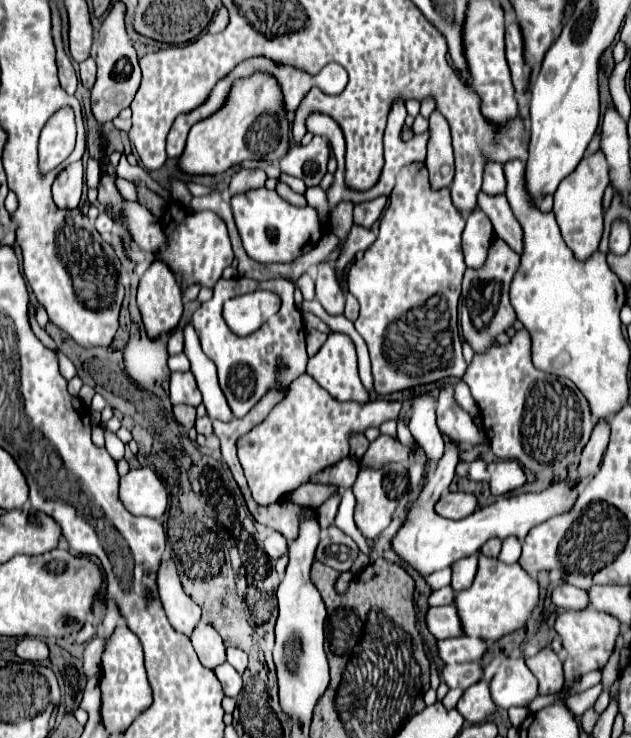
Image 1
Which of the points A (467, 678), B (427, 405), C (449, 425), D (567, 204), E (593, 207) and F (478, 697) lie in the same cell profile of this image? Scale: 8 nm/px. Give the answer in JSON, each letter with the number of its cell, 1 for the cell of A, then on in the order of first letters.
{"A":1,"B":2,"C":3,"D":4,"E":4,"F":5}

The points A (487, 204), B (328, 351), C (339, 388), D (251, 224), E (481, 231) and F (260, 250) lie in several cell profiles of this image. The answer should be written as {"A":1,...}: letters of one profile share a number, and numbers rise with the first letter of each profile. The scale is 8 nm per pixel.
{"A":1,"B":2,"C":2,"D":3,"E":4,"F":3}

